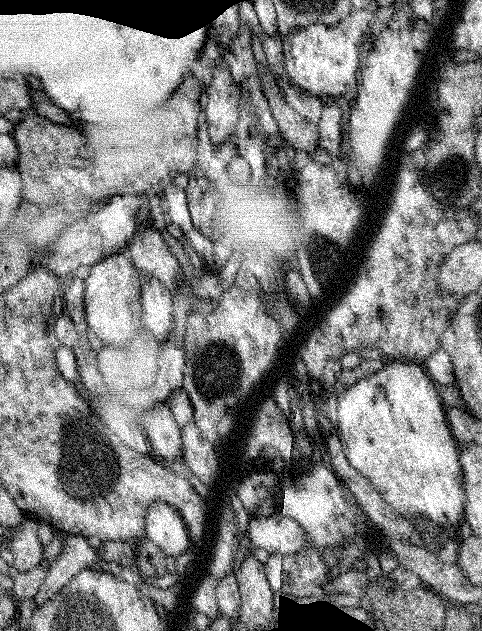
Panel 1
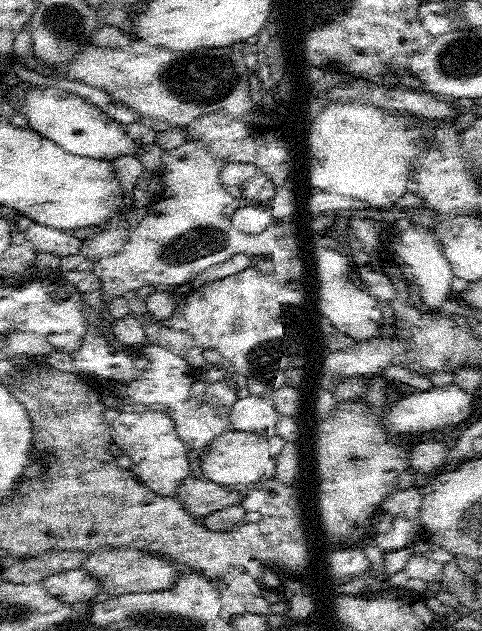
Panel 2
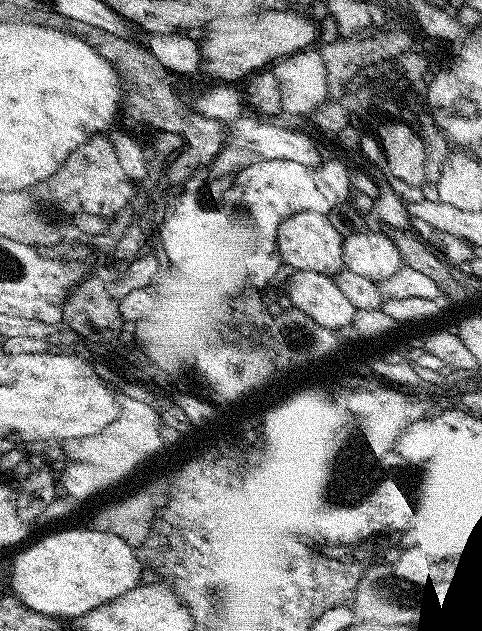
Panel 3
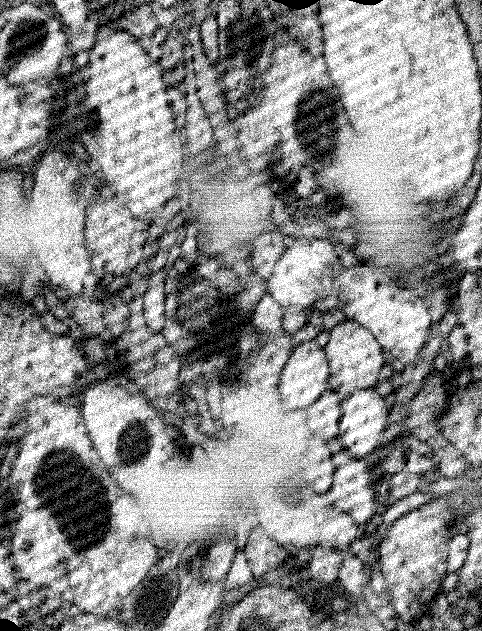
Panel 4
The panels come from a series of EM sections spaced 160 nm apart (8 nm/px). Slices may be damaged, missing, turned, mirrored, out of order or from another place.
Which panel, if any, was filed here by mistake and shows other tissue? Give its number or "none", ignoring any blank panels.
none

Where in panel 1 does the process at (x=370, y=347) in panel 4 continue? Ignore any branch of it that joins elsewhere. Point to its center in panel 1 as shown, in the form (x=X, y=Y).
(x=111, y=294)

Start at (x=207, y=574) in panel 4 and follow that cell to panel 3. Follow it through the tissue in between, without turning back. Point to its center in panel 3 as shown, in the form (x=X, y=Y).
(x=443, y=343)

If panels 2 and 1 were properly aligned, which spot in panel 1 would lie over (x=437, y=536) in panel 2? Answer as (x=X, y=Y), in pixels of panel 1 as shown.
(x=60, y=576)

